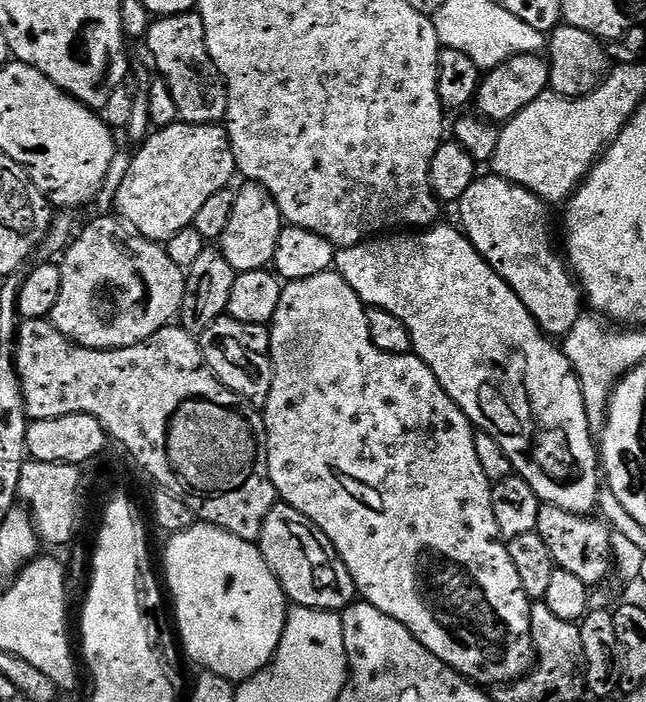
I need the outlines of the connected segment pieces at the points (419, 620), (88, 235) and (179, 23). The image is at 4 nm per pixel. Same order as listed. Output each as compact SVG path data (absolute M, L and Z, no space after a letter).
M335 270L284 284L282 298L278 298L278 310L274 310L270 325L270 350L272 385L262 415L268 447L268 469L277 497L298 510L298 514L306 514L306 518L310 518L310 522L314 522L314 526L318 526L318 530L330 538L334 550L354 578L357 593L367 603L382 610L382 614L390 614L390 618L402 622L402 626L406 626L406 630L410 630L410 634L414 634L414 638L418 638L418 642L422 642L430 654L446 662L446 666L450 666L459 676L466 677L477 686L503 686L520 679L534 663L530 626L533 601L528 599L526 590L522 590L518 570L514 570L514 562L510 562L507 543L501 537L498 522L494 522L493 481L482 474L482 465L474 450L474 425L468 416L449 398L432 369L427 368L419 356L386 354L370 342L368 308Z
M109 216L92 221L80 238L65 249L59 263L61 293L50 317L63 336L88 349L118 349L144 341L179 315L185 297L187 273L171 261L167 249L155 240L138 235L119 217Z
M190 11L153 19L148 28L147 44L160 71L157 72L159 79L164 80L166 86L170 86L170 94L174 94L179 119L185 124L220 124L228 112L228 87L214 66L214 58L210 58L200 15Z

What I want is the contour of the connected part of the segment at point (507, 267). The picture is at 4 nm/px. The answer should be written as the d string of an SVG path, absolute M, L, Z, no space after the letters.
M487 175L477 178L462 194L459 227L482 259L514 290L522 306L530 310L541 332L563 338L582 314L582 289L558 251L557 241L552 241L549 205L522 186Z

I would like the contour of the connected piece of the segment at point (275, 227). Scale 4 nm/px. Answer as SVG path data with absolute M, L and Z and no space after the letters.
M244 182L241 185L241 188L235 189L234 214L230 214L230 222L218 241L220 253L224 255L226 262L230 262L230 266L237 274L268 268L275 261L282 227L278 206L266 189L251 182Z

